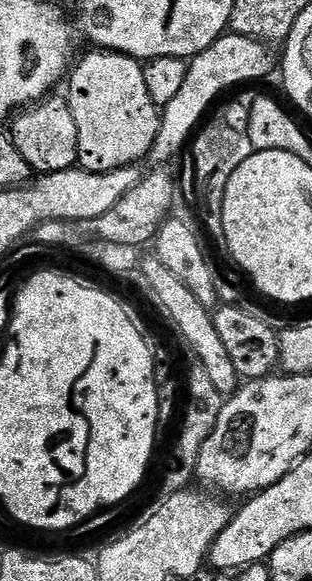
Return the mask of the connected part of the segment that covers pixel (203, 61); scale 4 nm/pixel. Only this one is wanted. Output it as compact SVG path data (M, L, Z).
M235 33L220 35L218 41L210 45L210 49L202 49L202 53L198 53L189 62L186 85L182 85L182 90L174 96L174 101L170 101L170 105L162 108L158 137L154 141L147 162L152 165L168 165L164 163L170 162L183 147L185 150L189 146L194 132L201 126L205 116L213 110L217 102L215 99L223 91L231 92L241 85L252 85L248 83L266 78L275 67L277 70L278 55L272 51L275 50L259 39L242 37Z

